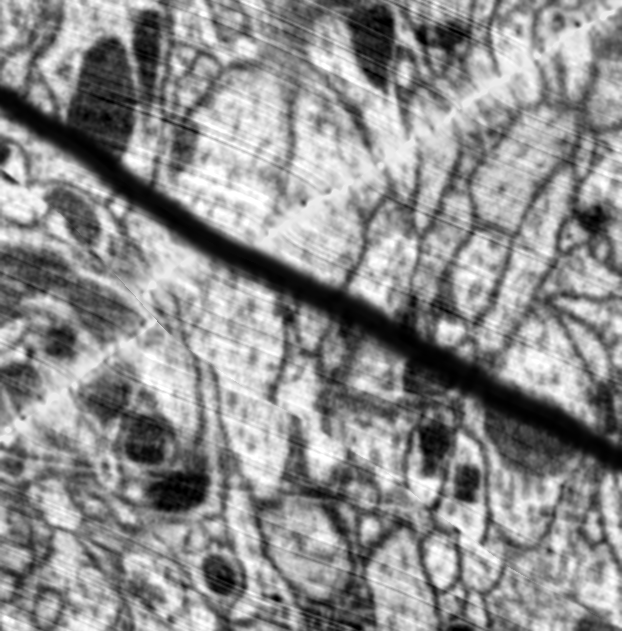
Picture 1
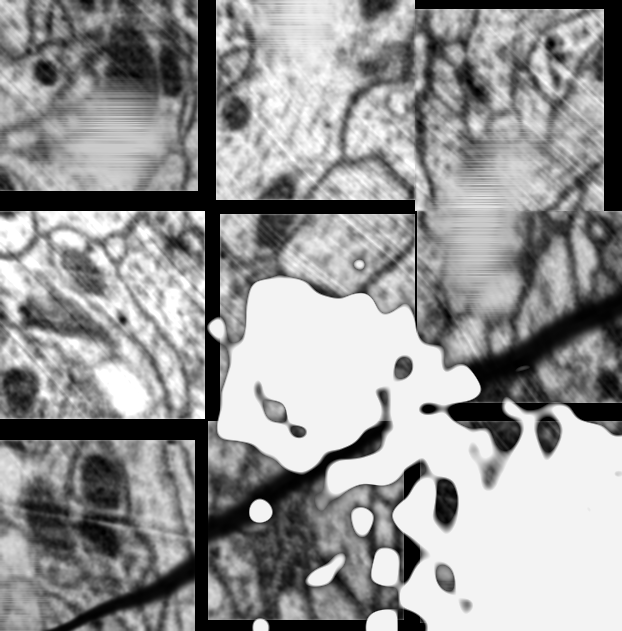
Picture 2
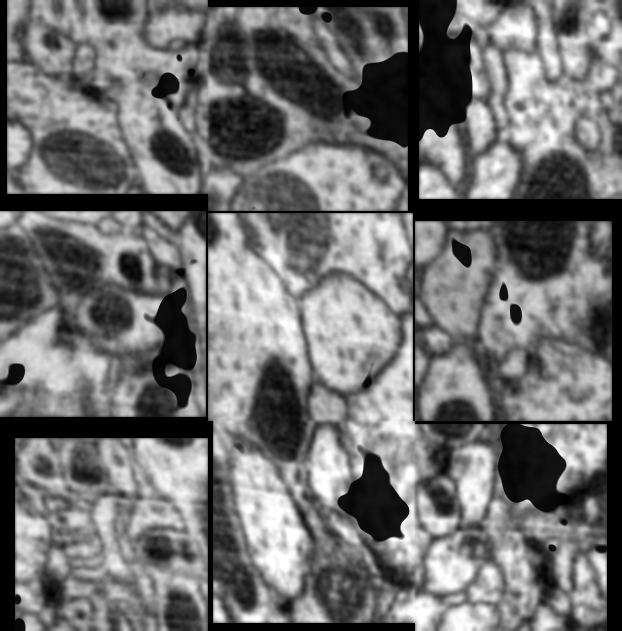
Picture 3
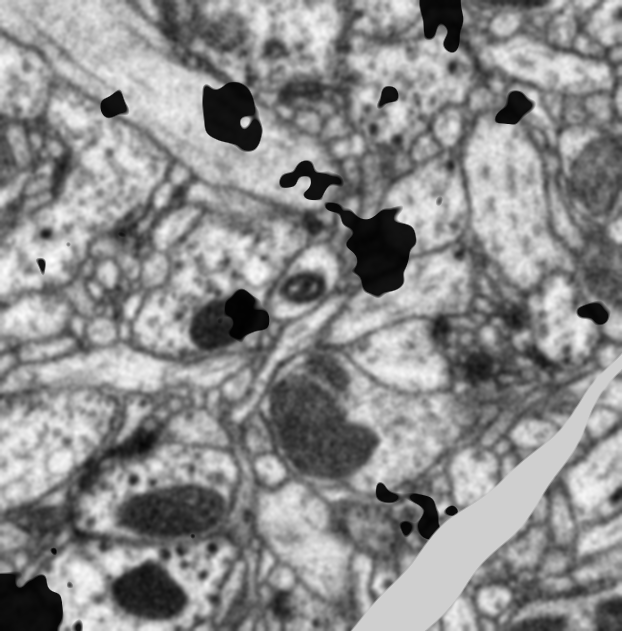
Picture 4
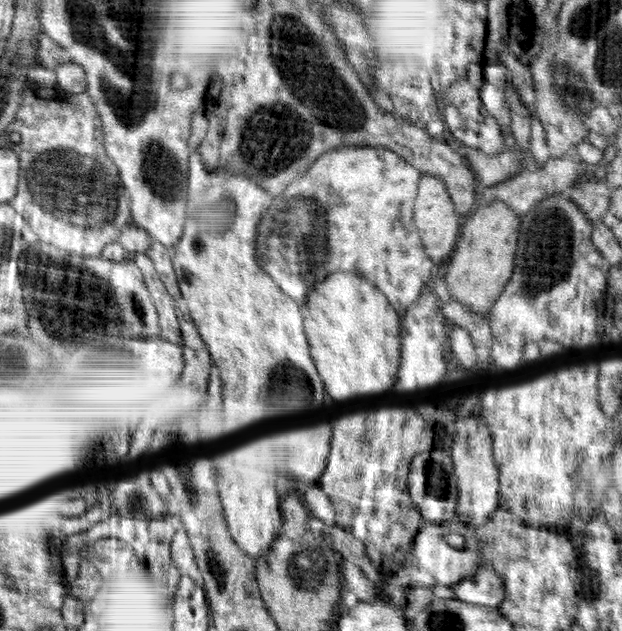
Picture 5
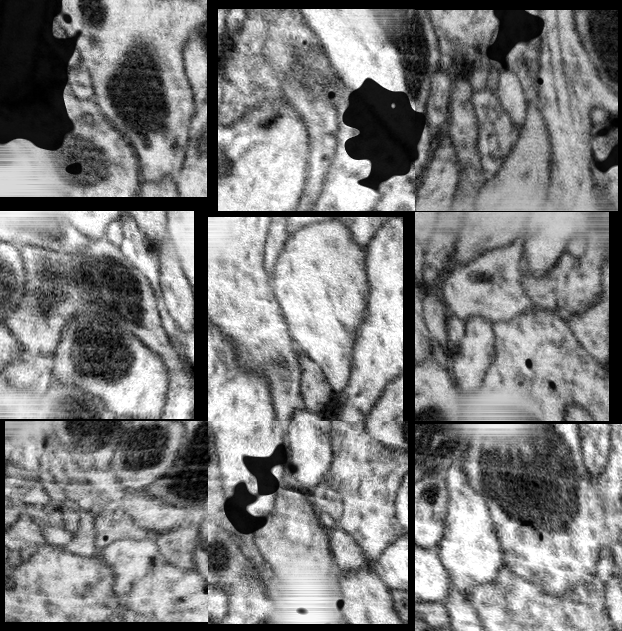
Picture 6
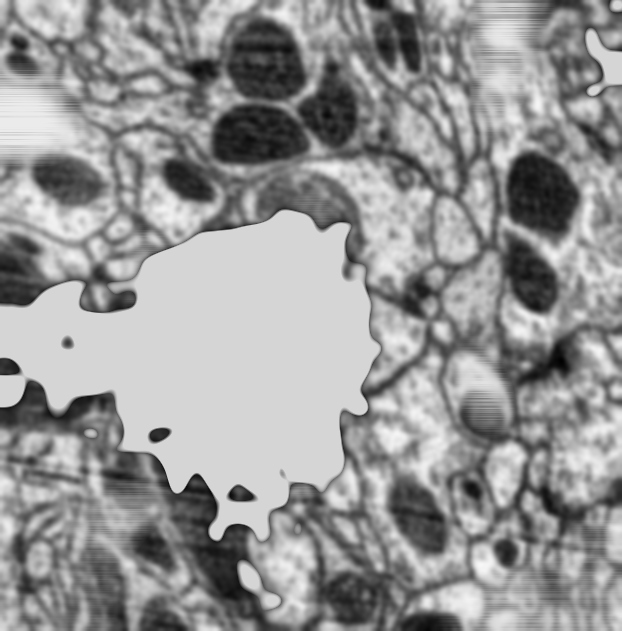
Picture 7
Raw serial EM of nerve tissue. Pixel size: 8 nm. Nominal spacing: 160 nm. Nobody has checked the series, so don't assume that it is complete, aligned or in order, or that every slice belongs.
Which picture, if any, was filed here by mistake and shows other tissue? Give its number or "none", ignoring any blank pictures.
4

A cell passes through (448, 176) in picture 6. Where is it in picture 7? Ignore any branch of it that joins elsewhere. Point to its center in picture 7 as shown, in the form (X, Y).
(458, 242)

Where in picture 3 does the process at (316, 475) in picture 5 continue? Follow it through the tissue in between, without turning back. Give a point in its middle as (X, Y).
(330, 477)

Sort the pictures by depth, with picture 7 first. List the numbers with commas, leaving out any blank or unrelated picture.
7, 3, 5, 6, 1, 2

